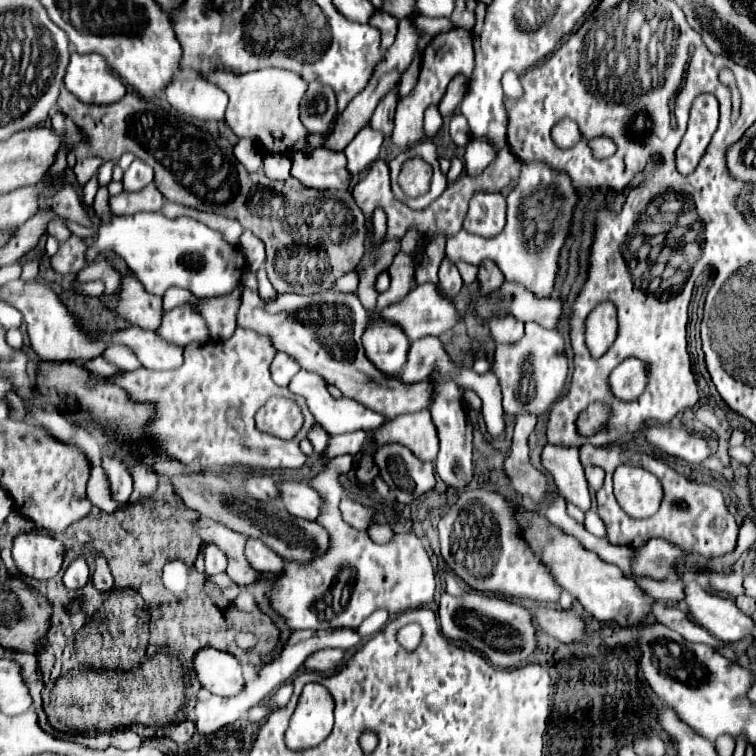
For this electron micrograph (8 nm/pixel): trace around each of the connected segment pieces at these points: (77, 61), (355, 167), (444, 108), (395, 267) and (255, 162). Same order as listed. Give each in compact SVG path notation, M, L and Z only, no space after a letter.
M71 54L65 88L87 104L111 104L125 96L125 84L99 54Z
M365 126L345 148L345 156L347 156L347 170L349 174L359 174L361 170L365 170L371 162L377 160L379 156L379 148L383 144L383 134L371 130L369 126Z
M455 76L451 80L451 84L449 84L449 88L447 88L441 104L439 104L439 112L443 116L455 114L455 110L461 104L461 100L463 100L465 94L467 94L467 78L465 76Z
M397 252L391 266L387 268L389 276L391 276L391 288L385 294L379 294L377 300L377 312L381 312L387 304L391 302L399 302L401 298L405 298L405 294L409 292L413 274L415 274L415 256L405 254L405 252Z
M239 140L233 148L233 154L247 168L247 172L257 172L261 168L263 156L259 154L259 148L253 140Z

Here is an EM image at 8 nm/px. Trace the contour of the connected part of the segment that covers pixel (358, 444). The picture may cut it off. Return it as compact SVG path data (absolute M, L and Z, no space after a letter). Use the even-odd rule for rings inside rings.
M365 430L341 434L341 436L329 436L329 444L325 448L325 456L335 458L339 454L357 454L365 444Z

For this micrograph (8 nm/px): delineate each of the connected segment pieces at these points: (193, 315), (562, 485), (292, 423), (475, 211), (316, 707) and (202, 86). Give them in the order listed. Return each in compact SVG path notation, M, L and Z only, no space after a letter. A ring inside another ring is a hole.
M179 306L163 316L163 324L155 334L177 346L187 346L191 342L203 342L209 338L205 320L191 308Z
M545 444L541 452L541 464L549 470L557 490L567 502L579 506L583 512L591 508L589 488L583 474L583 464L579 462L577 448Z
M271 398L257 412L257 428L279 438L293 438L303 426L301 408L287 398Z
M479 192L469 204L463 230L483 238L493 238L505 228L505 198L501 194Z
M306 684L285 732L287 746L303 750L321 744L331 734L333 708L335 702L323 684Z
M177 76L165 88L165 96L175 110L197 120L223 120L229 102L227 94L219 86L203 78L183 76Z

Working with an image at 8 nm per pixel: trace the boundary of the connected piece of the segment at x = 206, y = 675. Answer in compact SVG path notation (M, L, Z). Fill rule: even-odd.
M203 648L193 658L199 684L217 696L237 696L243 690L243 666L229 654L215 648Z

